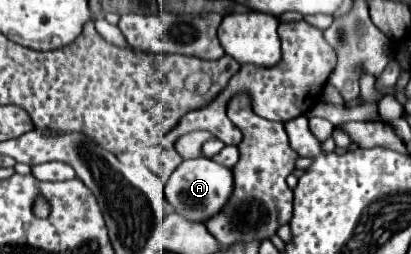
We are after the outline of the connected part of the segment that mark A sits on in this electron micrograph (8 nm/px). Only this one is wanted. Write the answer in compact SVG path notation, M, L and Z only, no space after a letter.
M209 158L183 160L177 166L177 170L171 174L171 178L165 186L165 196L167 196L169 204L175 208L175 212L193 222L203 222L211 216L215 216L225 206L225 200L231 196L231 192L233 192L231 170Z

